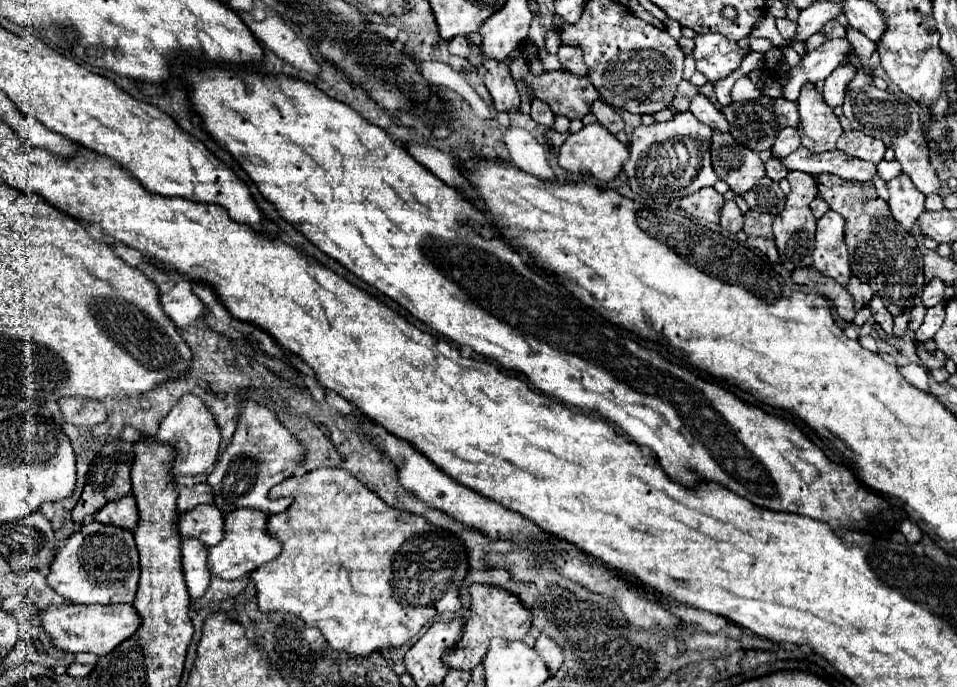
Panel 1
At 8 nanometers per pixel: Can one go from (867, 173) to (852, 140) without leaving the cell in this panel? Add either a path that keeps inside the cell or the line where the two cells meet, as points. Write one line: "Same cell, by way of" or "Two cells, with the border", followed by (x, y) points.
Two cells, with the border (836, 148), (839, 148), (841, 151), (846, 152), (846, 154), (849, 154), (850, 156), (857, 156), (862, 160), (877, 165)

